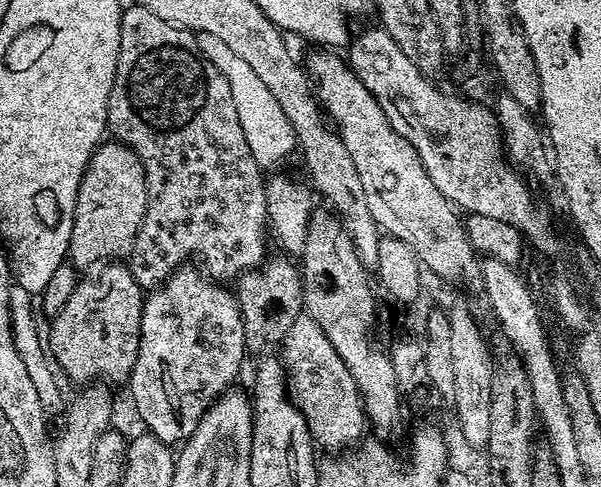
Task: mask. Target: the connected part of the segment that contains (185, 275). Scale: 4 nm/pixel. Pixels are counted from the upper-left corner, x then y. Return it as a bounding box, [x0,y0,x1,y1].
[128,266,248,445]

